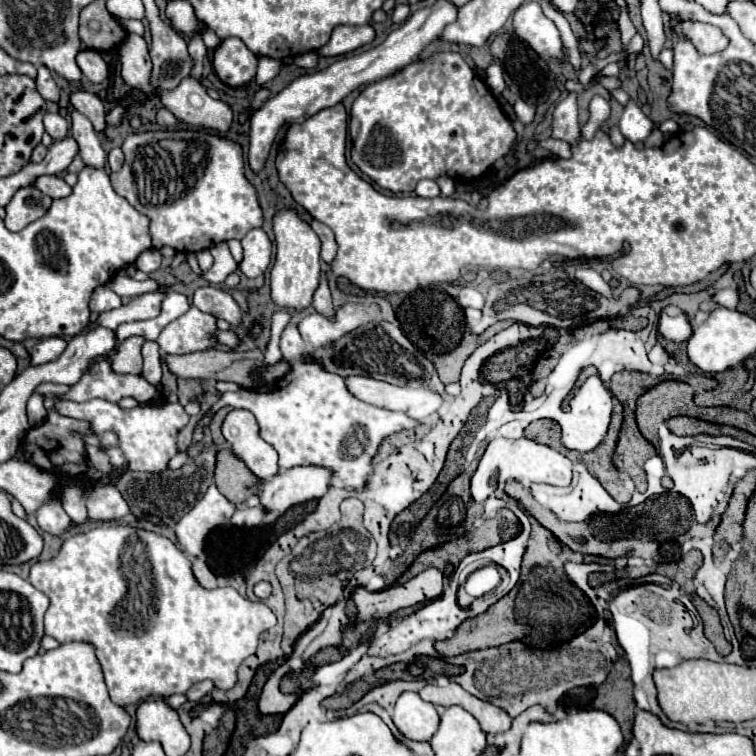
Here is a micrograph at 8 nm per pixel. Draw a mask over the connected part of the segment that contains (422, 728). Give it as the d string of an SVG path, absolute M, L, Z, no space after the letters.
M404 692L398 698L392 720L404 738L418 742L428 742L436 734L440 722L434 704L424 702L416 692Z

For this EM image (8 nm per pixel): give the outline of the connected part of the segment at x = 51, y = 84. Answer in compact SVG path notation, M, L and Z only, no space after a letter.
M38 68L38 78L36 78L36 86L38 86L38 92L42 94L44 100L50 100L50 102L58 102L60 100L60 88L56 86L52 74L48 68Z

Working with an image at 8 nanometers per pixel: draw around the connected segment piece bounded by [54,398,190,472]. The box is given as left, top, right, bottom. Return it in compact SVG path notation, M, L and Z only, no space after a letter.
M56 398L54 408L62 416L88 422L92 434L96 436L100 436L102 432L114 432L118 436L118 446L126 456L128 470L140 470L140 472L162 472L168 468L170 458L178 452L178 434L182 428L186 428L190 420L190 416L178 402L166 402L166 400L126 410L120 408L116 402L108 400L88 400L78 404L72 400Z

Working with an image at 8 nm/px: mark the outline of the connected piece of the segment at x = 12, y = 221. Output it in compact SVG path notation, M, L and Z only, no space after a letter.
M20 188L10 204L6 206L6 228L10 232L20 232L30 222L42 218L52 206L52 198L42 194L38 188Z

